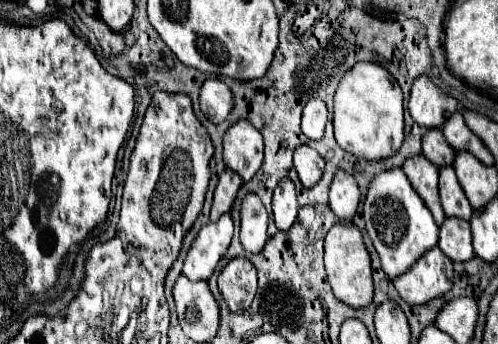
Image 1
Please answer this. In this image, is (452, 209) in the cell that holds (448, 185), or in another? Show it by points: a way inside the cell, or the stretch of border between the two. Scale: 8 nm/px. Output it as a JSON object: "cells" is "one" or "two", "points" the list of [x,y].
{"cells":"one","points":[[452,197]]}

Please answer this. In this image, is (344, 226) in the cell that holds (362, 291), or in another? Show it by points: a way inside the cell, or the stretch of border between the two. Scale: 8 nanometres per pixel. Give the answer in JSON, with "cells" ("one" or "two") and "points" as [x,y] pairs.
{"cells":"one","points":[[351,259]]}

